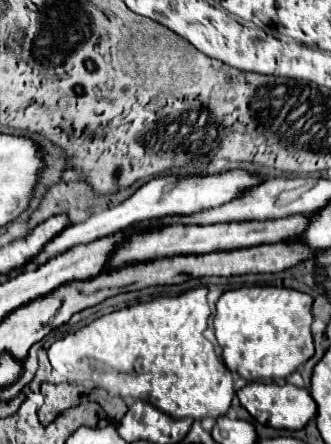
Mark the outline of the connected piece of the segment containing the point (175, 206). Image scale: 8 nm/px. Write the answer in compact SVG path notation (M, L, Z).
M232 170L232 172L222 172L218 176L204 176L204 178L178 178L178 176L162 176L162 178L154 178L150 182L146 182L144 186L140 186L128 200L124 200L122 204L102 210L102 212L94 212L90 214L84 222L78 224L70 224L66 226L60 234L56 234L44 248L40 254L36 254L36 258L32 258L32 266L40 266L44 262L48 262L50 258L54 258L56 254L62 254L64 250L70 250L72 246L78 244L90 244L96 238L104 238L108 234L120 232L124 228L128 228L132 222L144 220L144 218L158 218L164 214L178 214L178 212L196 212L208 206L218 206L224 204L236 196L240 196L240 192L248 186L260 184L262 180L258 180L254 174L248 174L244 170Z

